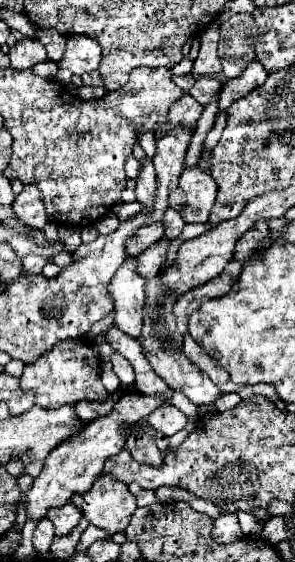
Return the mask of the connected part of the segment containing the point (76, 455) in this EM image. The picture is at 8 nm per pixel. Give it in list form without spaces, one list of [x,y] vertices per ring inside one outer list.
[[[127,392],[121,396],[119,404],[115,404],[115,408],[109,416],[99,418],[99,420],[91,420],[85,426],[85,430],[81,432],[81,436],[77,436],[77,440],[69,440],[69,444],[61,444],[61,448],[55,448],[47,456],[41,474],[33,480],[31,488],[25,492],[27,518],[41,520],[41,518],[45,518],[47,510],[59,508],[59,506],[67,504],[73,494],[81,494],[81,492],[89,490],[93,480],[97,480],[97,476],[101,474],[105,460],[109,456],[117,454],[119,450],[123,450],[123,446],[125,446],[125,436],[121,430],[123,424],[125,426],[139,424],[159,406],[161,406],[161,400],[143,398],[143,396],[137,396],[137,392]]]

